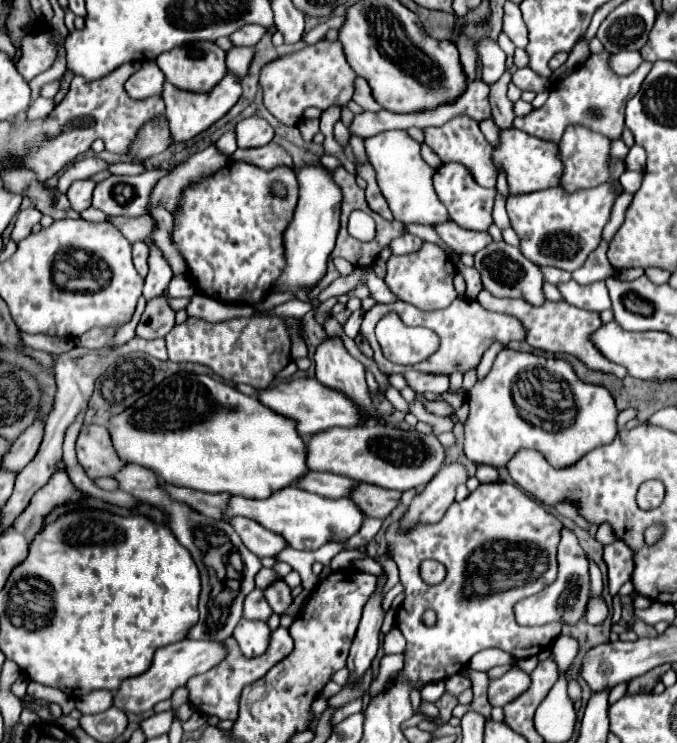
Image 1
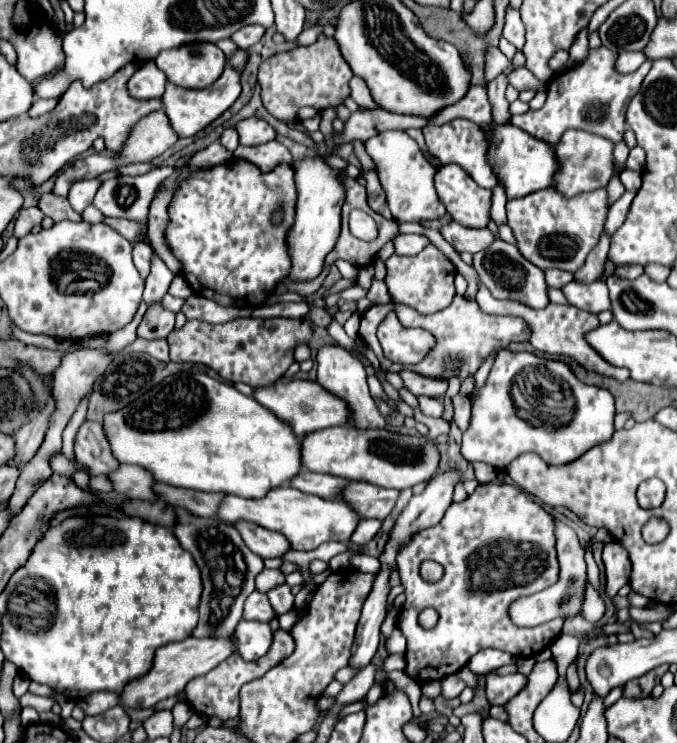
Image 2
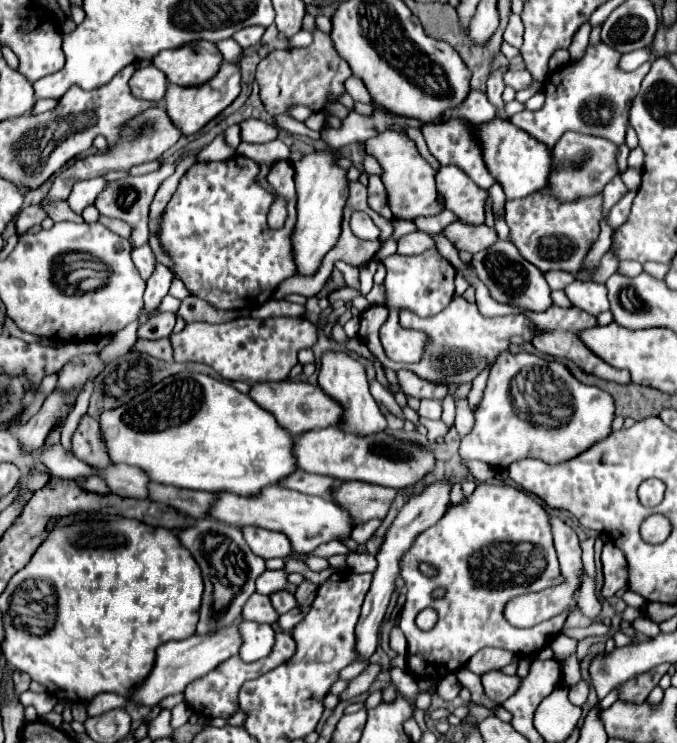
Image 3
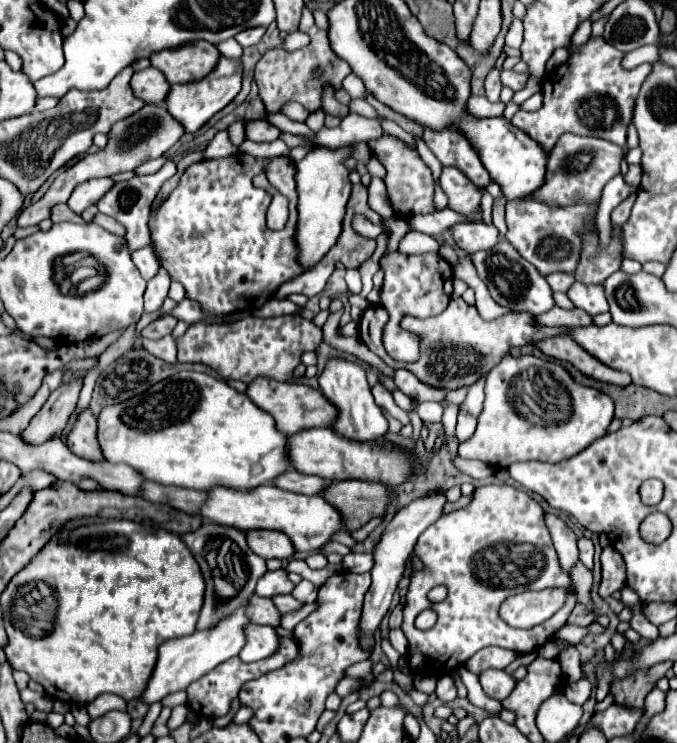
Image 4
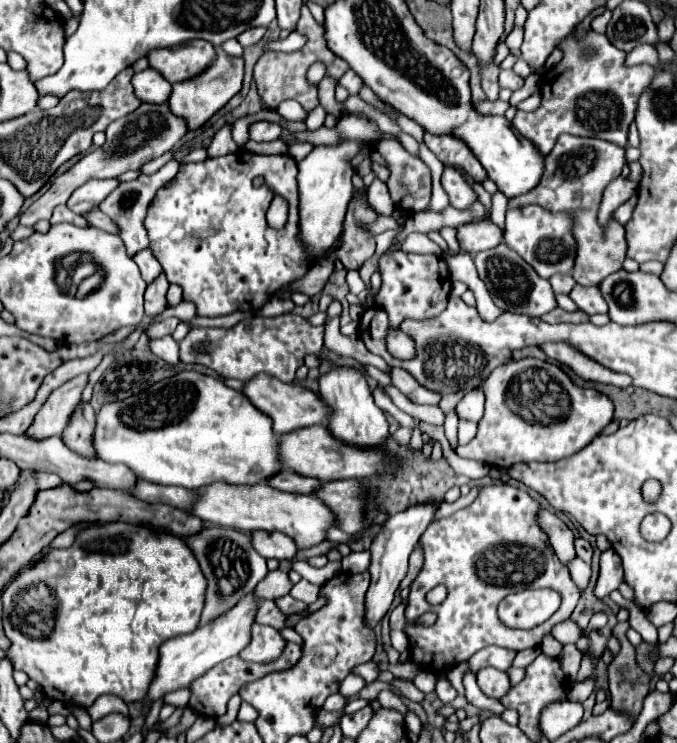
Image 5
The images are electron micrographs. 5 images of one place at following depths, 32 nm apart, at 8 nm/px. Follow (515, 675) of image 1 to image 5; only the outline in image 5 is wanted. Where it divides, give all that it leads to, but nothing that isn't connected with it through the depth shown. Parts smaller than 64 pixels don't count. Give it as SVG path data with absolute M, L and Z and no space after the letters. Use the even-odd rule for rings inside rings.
M492 666L480 668L476 672L476 682L478 682L480 690L490 698L500 698L500 696L504 696L504 692L510 690L510 682L508 682L506 672L496 670Z

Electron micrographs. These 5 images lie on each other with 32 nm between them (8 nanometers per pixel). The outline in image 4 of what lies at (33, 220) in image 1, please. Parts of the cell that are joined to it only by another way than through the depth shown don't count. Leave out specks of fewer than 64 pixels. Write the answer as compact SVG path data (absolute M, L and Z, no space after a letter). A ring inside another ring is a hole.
M156 104L142 106L138 112L134 112L132 116L116 122L110 128L108 144L102 150L98 150L94 154L86 154L72 168L58 174L56 180L52 182L52 186L48 188L48 192L38 202L30 204L26 210L20 212L18 226L36 226L40 220L50 218L50 210L56 204L68 202L68 198L72 194L72 188L76 188L76 184L82 184L82 182L92 180L92 178L108 178L108 176L114 176L114 174L120 174L120 172L126 172L126 170L136 170L142 162L166 154L182 138L182 134L184 134L184 126L168 114L164 104L160 104L160 106L156 106Z

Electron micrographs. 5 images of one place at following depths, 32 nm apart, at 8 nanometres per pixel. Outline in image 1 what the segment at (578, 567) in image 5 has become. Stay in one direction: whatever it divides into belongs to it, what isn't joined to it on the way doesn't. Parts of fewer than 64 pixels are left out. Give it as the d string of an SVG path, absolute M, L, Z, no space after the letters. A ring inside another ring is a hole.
M590 594L590 600L586 604L586 622L588 624L602 624L606 616L608 616L606 602L602 598Z

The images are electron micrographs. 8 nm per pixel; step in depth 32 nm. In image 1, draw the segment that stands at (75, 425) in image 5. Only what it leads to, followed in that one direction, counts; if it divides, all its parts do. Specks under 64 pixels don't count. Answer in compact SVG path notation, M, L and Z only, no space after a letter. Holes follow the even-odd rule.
M82 426L76 440L76 450L78 462L86 470L90 480L96 480L100 476L114 476L124 466L124 462L120 462L120 458L116 456L108 430L104 426Z

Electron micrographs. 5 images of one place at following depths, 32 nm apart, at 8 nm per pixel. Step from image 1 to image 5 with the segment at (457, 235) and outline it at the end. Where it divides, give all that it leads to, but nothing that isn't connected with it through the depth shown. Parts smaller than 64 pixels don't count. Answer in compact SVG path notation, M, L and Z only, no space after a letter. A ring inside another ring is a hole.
M490 220L464 224L458 228L458 242L468 254L478 254L490 248L496 248L502 242L502 228Z

